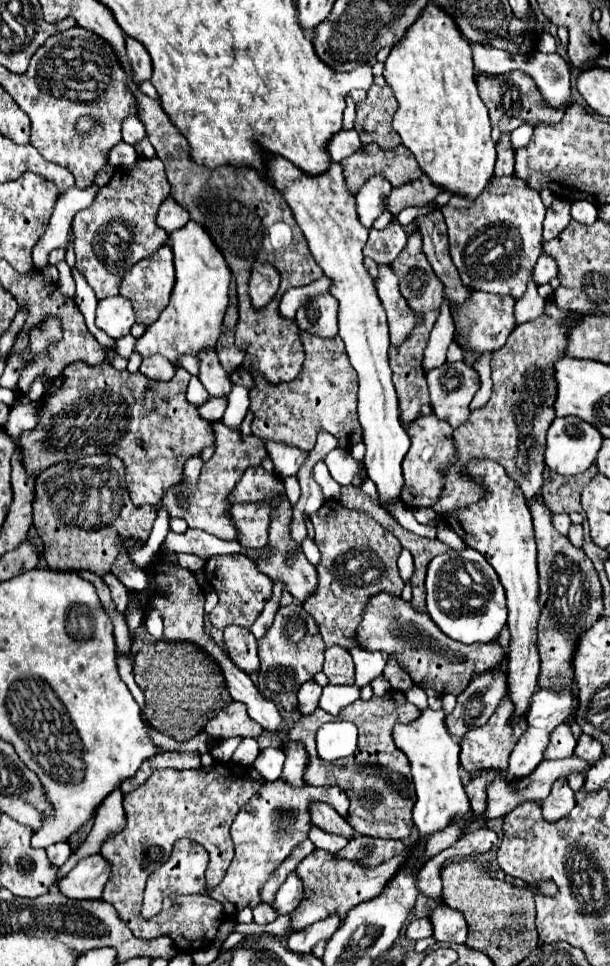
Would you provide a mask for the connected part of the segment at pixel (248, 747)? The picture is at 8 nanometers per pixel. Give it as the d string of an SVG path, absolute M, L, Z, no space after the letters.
M243 739L233 753L233 761L239 765L251 765L259 755L259 745L255 739Z

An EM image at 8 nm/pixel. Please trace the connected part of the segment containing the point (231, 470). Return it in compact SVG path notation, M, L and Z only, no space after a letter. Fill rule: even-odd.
M213 421L211 425L215 431L215 455L203 465L199 483L193 489L191 487L181 489L175 495L165 493L161 505L165 505L169 509L171 517L185 519L187 525L193 529L207 531L219 539L225 539L225 541L239 541L239 531L235 527L235 521L231 519L229 495L235 489L235 485L241 481L243 473L249 467L261 465L261 461L267 459L269 453L265 449L265 443L255 435L243 437L241 431L227 427L223 421Z

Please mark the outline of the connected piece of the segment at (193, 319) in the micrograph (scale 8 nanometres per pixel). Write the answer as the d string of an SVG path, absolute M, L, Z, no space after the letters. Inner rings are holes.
M189 221L183 229L171 233L171 247L175 255L175 289L171 295L169 305L161 313L161 317L147 327L145 335L137 339L135 351L143 357L163 355L169 361L177 363L181 353L195 355L203 347L215 347L217 337L221 333L223 315L229 305L229 283L231 283L231 269L215 245L213 237L209 235L203 225Z

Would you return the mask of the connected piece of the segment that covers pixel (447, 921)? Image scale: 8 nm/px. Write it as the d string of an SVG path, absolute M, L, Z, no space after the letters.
M439 903L431 913L431 923L435 925L435 939L443 943L465 943L467 939L467 921L465 915L457 909Z

